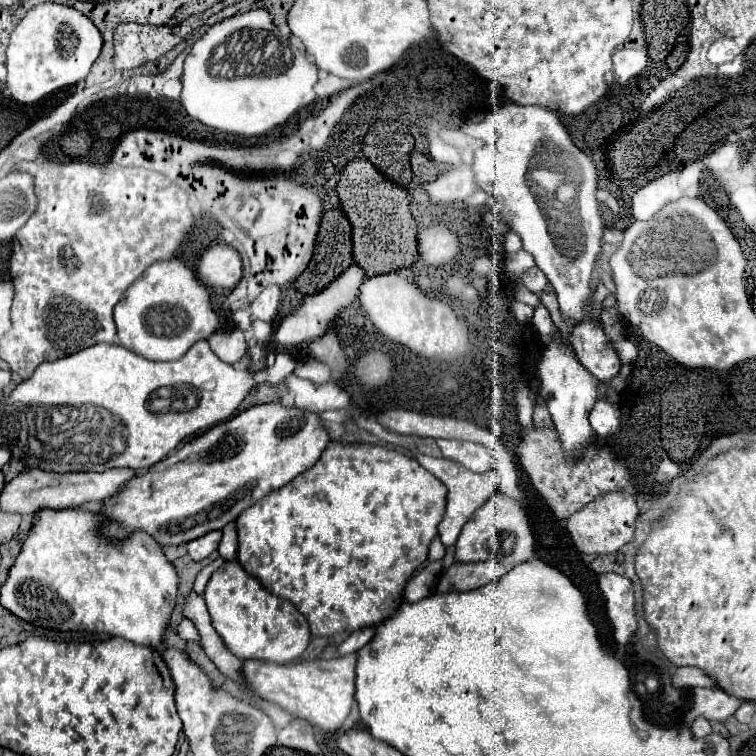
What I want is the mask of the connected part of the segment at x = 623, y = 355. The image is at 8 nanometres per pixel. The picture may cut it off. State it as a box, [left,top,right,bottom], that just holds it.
[612,340,638,364]

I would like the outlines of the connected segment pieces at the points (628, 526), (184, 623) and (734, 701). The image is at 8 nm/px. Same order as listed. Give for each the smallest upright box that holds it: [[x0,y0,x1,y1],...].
[[568,492,638,554],[176,618,198,642],[686,688,742,724]]

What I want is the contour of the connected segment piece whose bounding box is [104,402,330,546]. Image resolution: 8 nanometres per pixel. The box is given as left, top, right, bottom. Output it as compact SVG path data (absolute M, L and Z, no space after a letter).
M280 402L252 406L240 412L238 416L210 428L202 436L196 436L194 440L182 444L168 458L152 466L148 474L130 480L114 496L116 506L104 508L104 512L112 516L112 522L104 528L104 532L110 538L112 536L124 538L134 530L144 530L162 546L186 544L210 530L224 528L228 522L236 520L242 510L250 508L262 496L282 488L298 474L310 470L318 462L322 450L328 444L330 444L330 434L318 412L302 410L296 406L288 408L282 406Z

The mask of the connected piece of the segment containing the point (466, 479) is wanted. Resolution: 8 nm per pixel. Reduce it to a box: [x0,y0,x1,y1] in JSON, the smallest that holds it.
[416,454,500,546]

